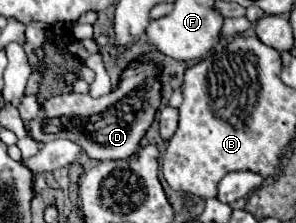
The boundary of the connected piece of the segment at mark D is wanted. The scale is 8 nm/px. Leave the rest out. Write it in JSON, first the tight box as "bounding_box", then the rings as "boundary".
{"bounding_box":[27,63,161,161],"boundary":[[[133,63],[123,75],[117,89],[111,95],[93,99],[81,93],[65,93],[49,97],[39,115],[29,121],[27,129],[33,141],[47,143],[57,137],[71,139],[83,147],[83,151],[97,161],[129,159],[139,151],[139,139],[153,123],[159,107],[161,83],[157,79],[157,67],[145,63]]]}

